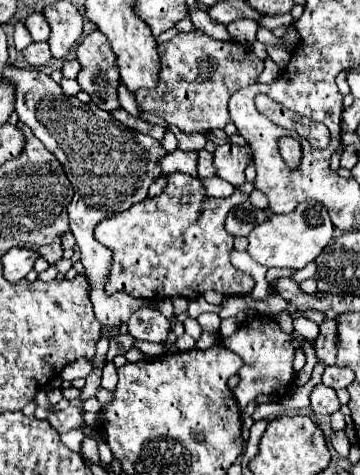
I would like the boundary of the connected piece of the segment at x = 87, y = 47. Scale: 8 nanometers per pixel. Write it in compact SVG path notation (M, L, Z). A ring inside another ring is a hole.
M101 31L89 33L77 45L77 59L83 65L77 81L81 89L91 95L91 101L109 113L119 109L115 85L119 79L119 69L115 53L105 35Z

